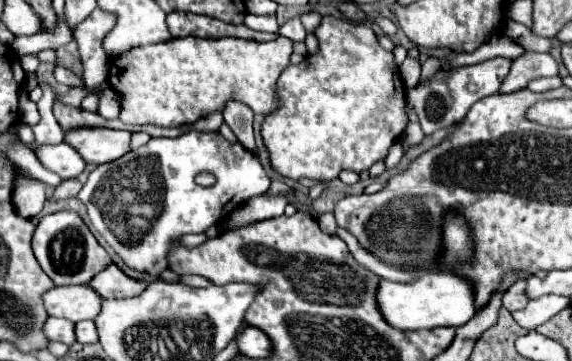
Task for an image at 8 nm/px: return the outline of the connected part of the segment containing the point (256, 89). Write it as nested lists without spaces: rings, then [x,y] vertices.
[[[239,37],[169,39],[111,59],[109,85],[123,97],[119,117],[129,125],[181,127],[223,111],[229,101],[251,107],[255,115],[269,115],[279,107],[277,79],[289,67],[291,51],[293,41],[287,37],[269,43]]]

